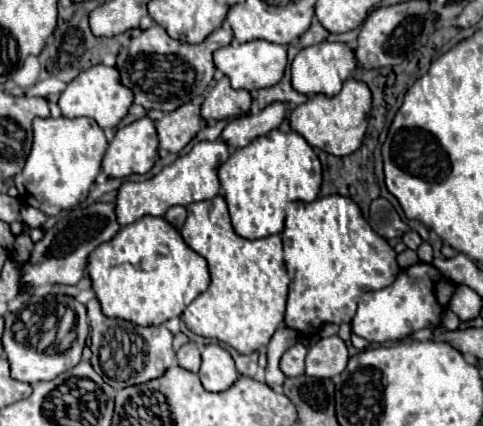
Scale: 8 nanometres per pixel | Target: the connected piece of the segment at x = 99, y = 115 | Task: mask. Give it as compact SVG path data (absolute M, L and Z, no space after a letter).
M95 65L85 71L81 71L61 93L59 107L63 117L91 117L97 121L101 129L105 127L117 127L119 121L127 115L129 107L133 103L133 93L119 83L119 73L115 67Z

